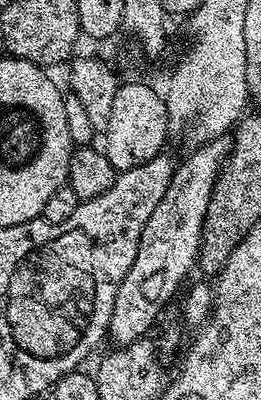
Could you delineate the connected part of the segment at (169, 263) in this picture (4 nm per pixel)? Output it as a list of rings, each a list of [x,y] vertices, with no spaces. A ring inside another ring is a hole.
[[[229,137],[211,138],[202,146],[191,149],[190,155],[174,168],[168,184],[168,192],[156,212],[148,216],[148,224],[140,236],[140,248],[132,268],[126,270],[124,280],[116,292],[116,304],[112,306],[108,338],[111,343],[127,346],[129,342],[141,342],[154,326],[154,320],[162,305],[173,296],[178,285],[195,269],[198,250],[202,247],[204,216],[208,212],[208,200],[214,191],[218,171],[230,155],[232,142]]]

